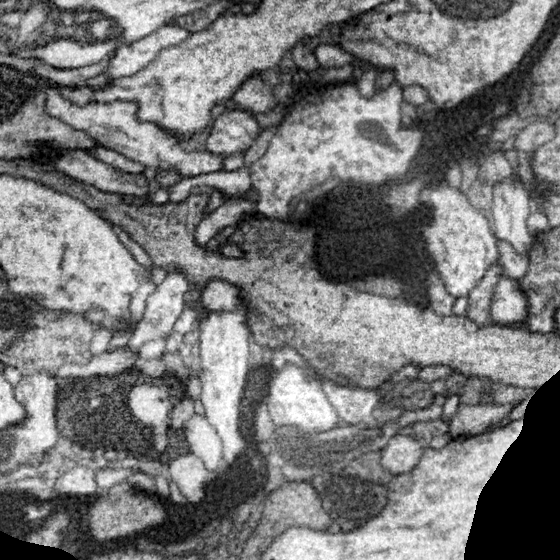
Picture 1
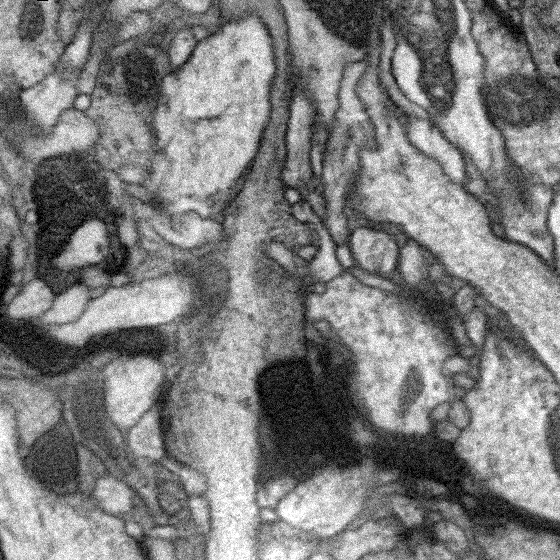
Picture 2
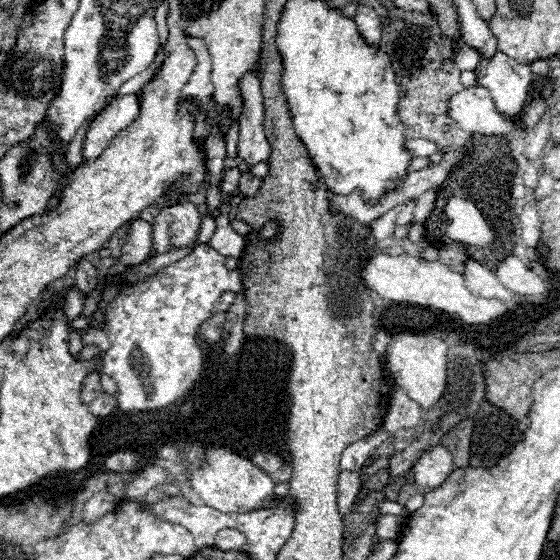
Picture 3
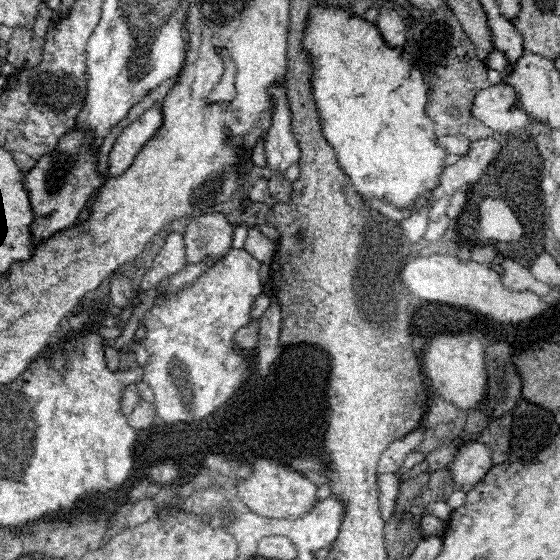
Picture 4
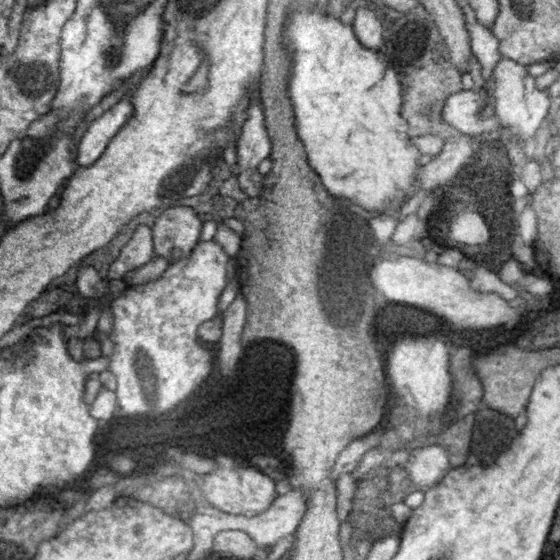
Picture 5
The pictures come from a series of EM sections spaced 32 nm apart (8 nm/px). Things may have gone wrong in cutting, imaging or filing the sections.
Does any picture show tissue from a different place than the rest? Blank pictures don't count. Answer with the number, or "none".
none

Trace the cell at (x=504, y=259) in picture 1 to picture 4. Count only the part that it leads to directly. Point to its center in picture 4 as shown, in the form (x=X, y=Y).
(x=280, y=547)

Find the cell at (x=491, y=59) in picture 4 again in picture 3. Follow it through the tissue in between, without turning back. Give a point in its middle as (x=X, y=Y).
(x=467, y=58)

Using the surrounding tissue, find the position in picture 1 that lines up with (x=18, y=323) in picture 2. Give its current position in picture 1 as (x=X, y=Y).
(x=208, y=496)

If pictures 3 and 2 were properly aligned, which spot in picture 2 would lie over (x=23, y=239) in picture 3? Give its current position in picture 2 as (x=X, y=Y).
(x=526, y=266)

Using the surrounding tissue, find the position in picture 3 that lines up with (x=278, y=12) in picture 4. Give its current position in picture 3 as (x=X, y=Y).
(x=255, y=7)

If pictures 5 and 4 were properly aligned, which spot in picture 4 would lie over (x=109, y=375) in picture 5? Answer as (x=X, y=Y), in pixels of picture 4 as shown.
(x=146, y=385)

